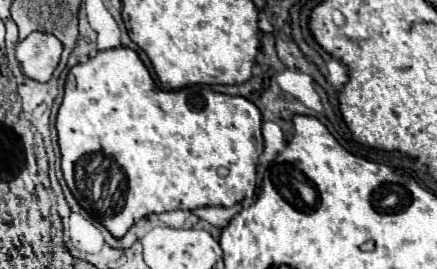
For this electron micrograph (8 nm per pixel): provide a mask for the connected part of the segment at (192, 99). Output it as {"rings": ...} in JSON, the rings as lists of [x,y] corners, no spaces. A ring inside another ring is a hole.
{"rings":[[[124,46],[102,50],[88,62],[70,68],[64,93],[56,118],[62,174],[72,194],[80,200],[80,206],[100,220],[112,236],[122,238],[136,220],[152,212],[234,206],[255,197],[256,166],[262,152],[262,114],[250,100],[200,86],[188,86],[182,92],[162,92],[156,88],[140,56]]]}

